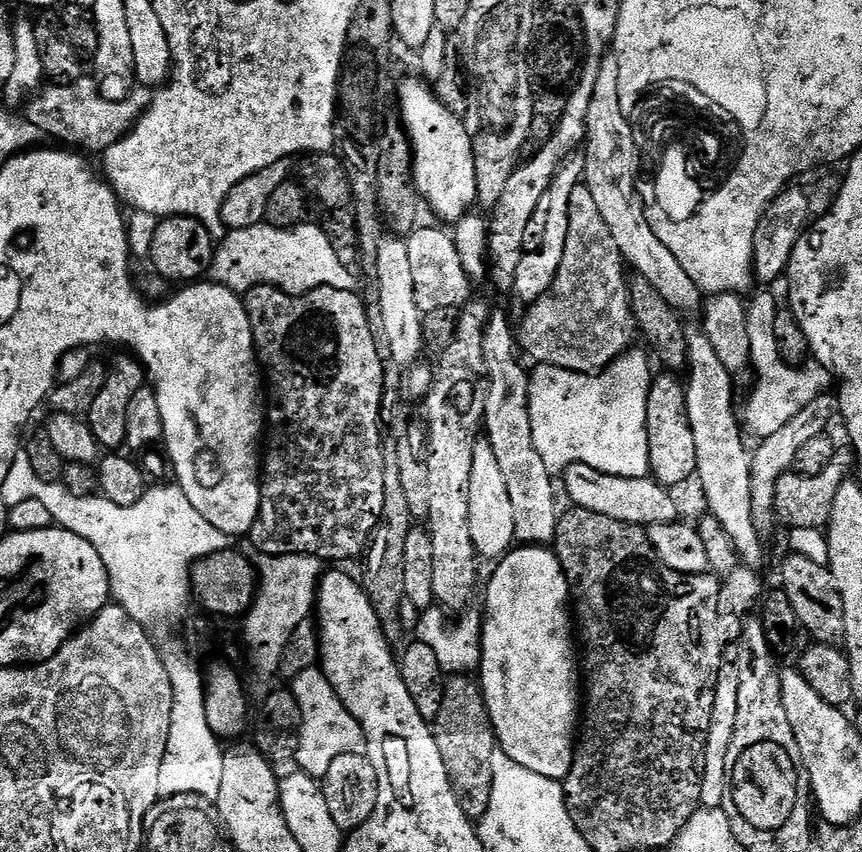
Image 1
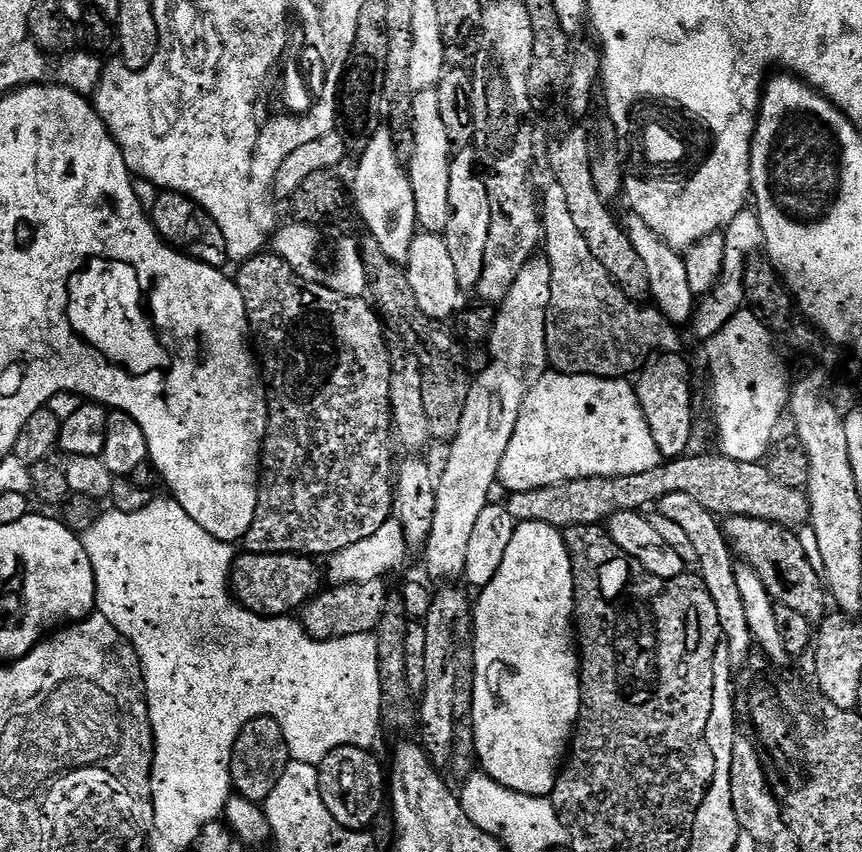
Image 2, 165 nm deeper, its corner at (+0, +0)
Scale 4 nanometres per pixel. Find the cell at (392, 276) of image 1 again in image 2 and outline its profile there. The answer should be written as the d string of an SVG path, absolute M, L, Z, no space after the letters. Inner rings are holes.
M381 126L370 138L370 146L359 153L356 173L350 180L350 200L360 211L364 224L368 227L367 235L378 242L382 254L395 264L403 265L410 254L412 239L418 234L414 190L408 177L405 161L396 149L392 133Z

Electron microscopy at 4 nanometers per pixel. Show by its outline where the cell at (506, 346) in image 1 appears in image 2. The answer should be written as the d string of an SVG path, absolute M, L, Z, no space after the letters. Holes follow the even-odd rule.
M460 150L453 155L450 166L450 222L444 227L442 235L450 250L450 259L454 262L458 282L464 290L474 290L482 278L482 266L486 262L486 238L490 238L490 220L494 213L492 196L488 193L488 184L480 177L480 172L482 173L482 168L475 151Z

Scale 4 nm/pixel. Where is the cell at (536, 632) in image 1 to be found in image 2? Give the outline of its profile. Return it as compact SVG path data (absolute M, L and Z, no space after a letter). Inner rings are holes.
M519 522L498 574L474 600L476 677L470 731L483 775L518 794L551 797L580 716L580 658L574 635L576 595L564 533L546 522Z

